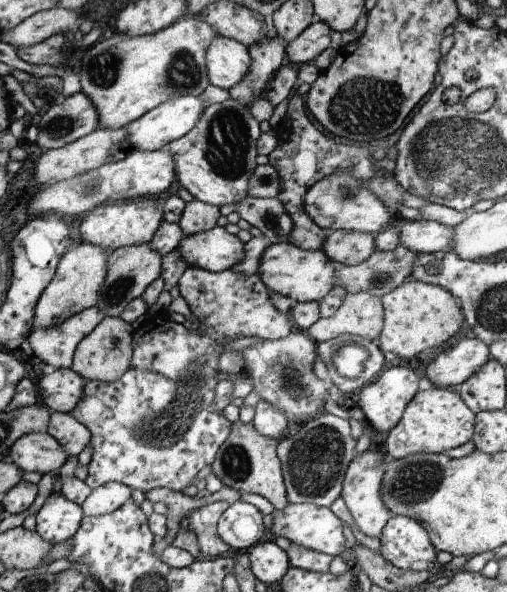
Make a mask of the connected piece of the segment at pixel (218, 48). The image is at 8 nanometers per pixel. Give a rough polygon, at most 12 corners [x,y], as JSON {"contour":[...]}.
{"contour":[[221,34],[206,59],[210,84],[238,85],[252,65],[247,47]]}

